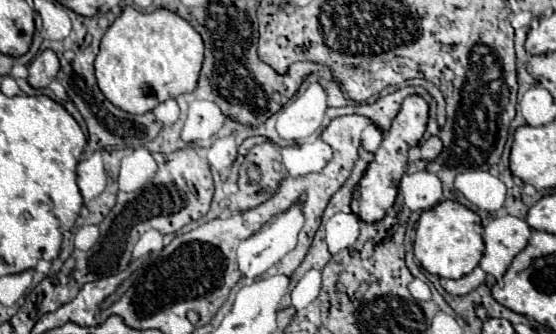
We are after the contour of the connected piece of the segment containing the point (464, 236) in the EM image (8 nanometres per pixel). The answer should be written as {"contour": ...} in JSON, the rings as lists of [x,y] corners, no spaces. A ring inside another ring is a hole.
{"contour":[[[451,200],[439,202],[437,206],[425,210],[417,222],[417,236],[413,242],[415,258],[429,274],[457,280],[473,272],[473,268],[479,264],[485,250],[481,232],[483,232],[481,218],[473,210]]]}

